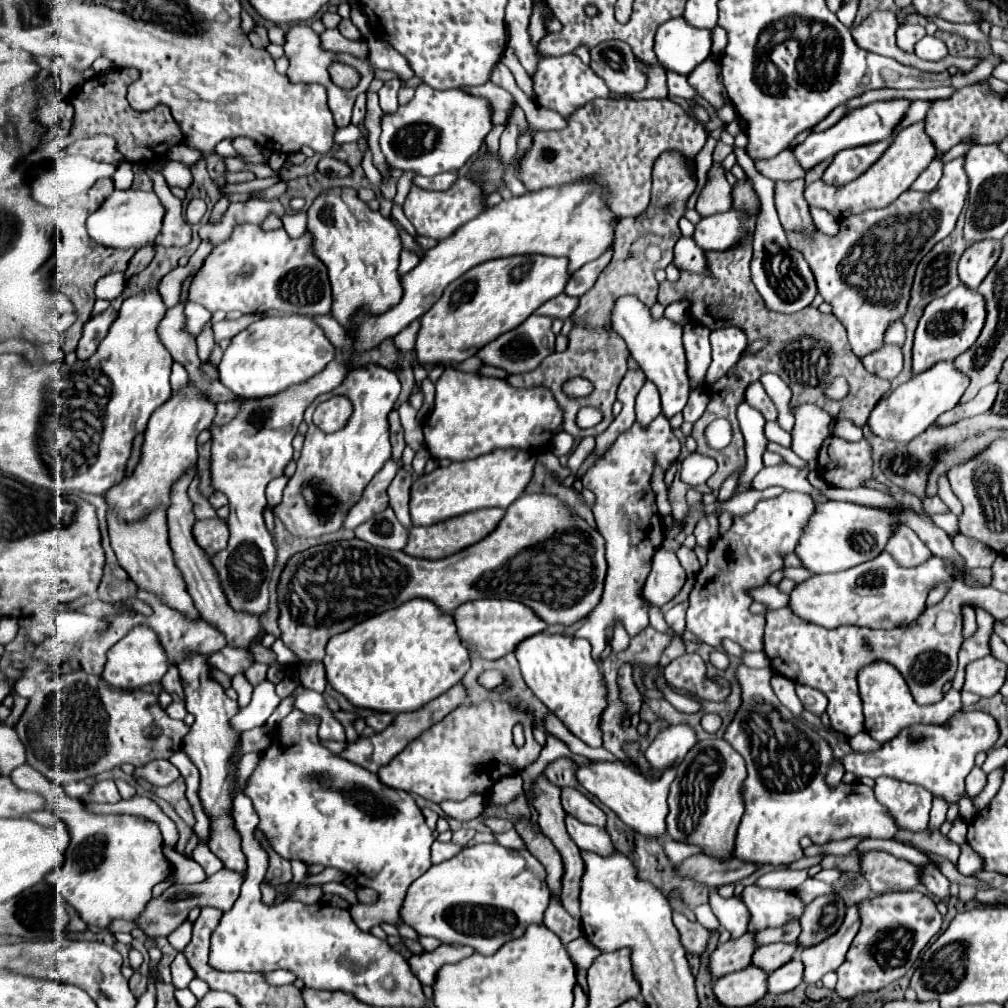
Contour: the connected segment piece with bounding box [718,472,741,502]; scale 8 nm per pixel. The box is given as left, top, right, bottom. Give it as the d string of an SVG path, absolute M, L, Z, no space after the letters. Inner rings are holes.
M737 472L733 478L729 478L729 480L727 480L727 484L723 484L723 486L721 486L721 490L719 490L718 500L721 500L721 502L723 502L723 500L731 498L731 494L733 494L733 490L735 490L735 486L737 486L739 474L741 474L741 472Z

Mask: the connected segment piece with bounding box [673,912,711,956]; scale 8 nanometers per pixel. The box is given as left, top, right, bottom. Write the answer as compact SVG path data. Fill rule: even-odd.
M675 912L673 916L675 920L675 926L677 930L681 932L681 944L685 946L687 954L693 954L693 956L701 956L709 944L709 938L711 938L711 932L707 928L703 928L701 924L697 922L691 922L687 920L683 914Z

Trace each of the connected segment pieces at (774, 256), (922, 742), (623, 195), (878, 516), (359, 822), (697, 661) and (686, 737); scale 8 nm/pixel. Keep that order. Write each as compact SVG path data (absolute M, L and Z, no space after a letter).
M735 148L735 156L737 156L737 164L745 170L749 182L753 184L753 188L755 188L759 200L761 200L761 212L757 216L755 234L753 234L753 260L751 260L753 284L755 284L757 292L761 294L767 310L771 310L771 312L785 312L785 314L799 312L805 306L809 306L811 300L815 298L815 278L811 276L811 270L807 268L801 252L795 252L787 244L785 230L779 224L779 216L777 216L775 204L773 204L775 182L765 178L765 176L761 176L755 170L755 164L753 164L751 156L743 148Z
M957 712L947 724L915 724L905 728L899 736L891 742L883 744L881 750L871 754L851 752L843 756L839 762L845 772L855 776L891 776L911 784L919 784L927 788L933 796L943 796L949 804L957 802L959 796L965 792L965 776L975 766L975 756L979 752L989 752L991 746L999 738L997 722L985 712Z
M597 98L577 108L563 130L533 134L531 148L519 158L517 176L527 190L563 186L581 178L595 178L609 186L609 208L625 218L639 216L651 196L651 168L661 152L679 150L695 160L705 146L705 126L669 98L613 100Z
M829 500L825 504L817 504L817 512L809 520L795 554L813 574L849 570L883 552L889 540L889 524L897 524L897 518L885 510Z
M293 710L281 724L279 724L279 730L275 734L275 742L273 746L269 748L269 752L265 752L261 756L261 762L257 766L257 770L251 774L249 778L249 786L247 786L247 796L251 796L253 800L253 806L259 814L259 830L271 840L273 848L287 860L301 860L301 862L307 862L307 864L323 864L323 866L331 866L331 868L337 868L341 872L345 872L347 876L353 876L357 878L355 882L359 882L359 886L369 886L373 890L377 890L379 895L378 901L375 904L362 907L362 905L353 905L349 909L350 914L355 920L355 924L363 930L371 930L371 926L377 926L387 922L387 924L393 924L393 926L399 926L403 924L403 918L401 918L401 906L403 906L403 900L407 896L407 888L411 886L413 880L417 880L421 874L425 874L429 868L431 868L431 844L433 844L433 836L431 836L431 828L425 824L425 816L423 812L419 810L419 806L415 804L415 800L407 794L407 792L399 792L399 790L393 790L393 788L387 788L379 782L377 774L371 774L367 772L365 768L359 768L347 760L341 760L339 756L335 756L333 752L329 752L327 748L321 748L319 744L319 736L317 736L317 730L319 730L319 716L305 716L303 712L299 710Z
M683 654L665 668L665 680L677 690L689 690L699 700L721 702L729 696L731 688L719 686L705 676L705 662L697 654Z
M675 724L663 728L651 746L645 750L647 760L653 768L665 770L671 764L679 764L683 756L697 744L697 734L689 724Z

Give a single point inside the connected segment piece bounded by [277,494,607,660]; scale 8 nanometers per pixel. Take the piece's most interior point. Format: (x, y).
(543, 554)

